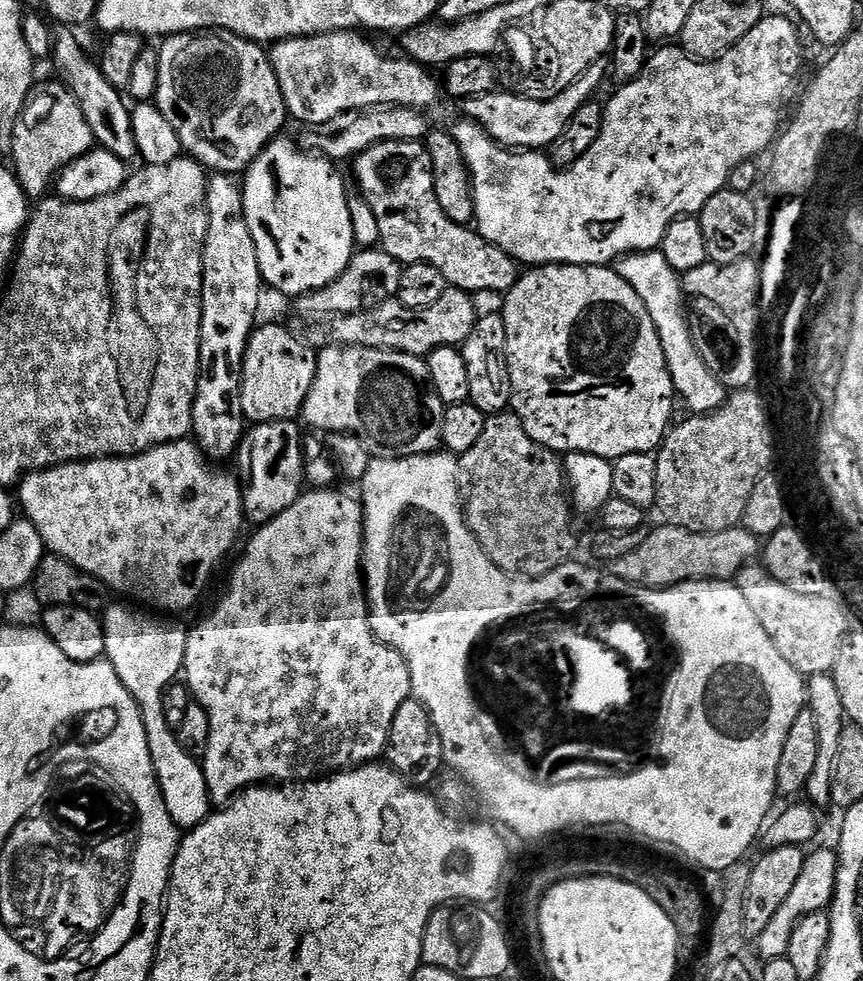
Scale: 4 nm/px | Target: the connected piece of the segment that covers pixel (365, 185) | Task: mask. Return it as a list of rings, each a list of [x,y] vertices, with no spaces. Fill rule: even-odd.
[[[387,140],[381,144],[370,146],[359,156],[355,157],[356,164],[356,184],[359,195],[366,198],[366,202],[370,202],[370,210],[374,210],[374,218],[378,218],[378,234],[380,235],[379,247],[392,255],[392,257],[400,261],[401,265],[406,264],[429,264],[438,270],[442,270],[442,274],[446,278],[446,282],[454,288],[461,288],[469,294],[477,294],[476,292],[500,292],[499,294],[507,294],[517,280],[520,279],[522,272],[518,267],[517,261],[513,260],[510,254],[506,254],[498,246],[494,246],[490,241],[482,239],[471,227],[463,224],[455,224],[450,222],[450,218],[446,218],[442,206],[438,206],[438,194],[434,192],[434,174],[432,173],[432,162],[427,147],[423,143],[414,140]]]

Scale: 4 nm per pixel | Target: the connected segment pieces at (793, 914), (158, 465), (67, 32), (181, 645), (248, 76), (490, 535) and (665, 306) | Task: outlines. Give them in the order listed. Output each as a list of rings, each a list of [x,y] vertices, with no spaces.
[[[820,848],[817,852],[809,851],[804,857],[802,875],[798,877],[798,883],[794,890],[790,890],[786,902],[782,902],[778,914],[770,920],[766,930],[754,941],[754,948],[761,956],[761,961],[767,962],[774,958],[787,956],[790,950],[790,940],[794,938],[794,930],[798,930],[798,922],[815,912],[823,912],[831,905],[836,896],[836,883],[838,882],[838,870],[840,869],[840,858],[835,851],[828,848]]]
[[[191,439],[171,440],[168,444],[160,444],[156,448],[150,448],[147,452],[135,456],[82,460],[75,464],[59,464],[56,468],[44,468],[41,472],[32,472],[29,476],[25,476],[18,485],[18,491],[20,491],[18,504],[19,507],[20,504],[24,507],[23,515],[37,528],[44,540],[45,549],[51,555],[61,556],[62,559],[70,561],[86,574],[101,580],[113,593],[121,592],[122,595],[129,596],[129,598],[124,598],[137,605],[147,606],[160,614],[188,612],[199,602],[200,595],[207,590],[208,583],[212,580],[212,571],[227,558],[228,551],[235,546],[236,539],[240,536],[240,531],[246,528],[240,481],[231,471],[229,471],[230,473],[223,472],[220,468],[223,467],[213,466],[208,457],[201,452],[200,445]]]
[[[63,26],[53,31],[54,50],[50,57],[51,63],[56,63],[61,76],[59,79],[64,87],[70,90],[70,94],[74,94],[82,110],[82,118],[86,118],[86,126],[90,126],[93,141],[125,162],[132,162],[132,159],[135,161],[138,153],[134,142],[134,126],[129,101],[122,95],[121,89],[110,86],[110,82],[106,82],[106,74],[102,74],[99,63],[93,57],[91,60],[84,53],[84,48],[76,36],[79,35],[73,29]]]
[[[127,603],[115,604],[102,616],[106,659],[112,663],[118,678],[122,678],[122,686],[130,690],[134,702],[140,707],[142,722],[146,726],[146,746],[150,746],[150,758],[160,783],[162,798],[166,802],[166,810],[170,810],[170,818],[174,818],[177,828],[181,830],[194,829],[209,816],[214,805],[208,796],[203,763],[190,758],[190,754],[182,750],[176,729],[166,722],[164,709],[164,693],[168,691],[169,684],[181,675],[184,667],[189,629],[175,624],[172,621],[175,619],[161,618]]]
[[[220,28],[199,32],[179,32],[159,45],[158,90],[156,108],[174,126],[180,147],[205,169],[216,174],[240,174],[262,154],[265,146],[281,135],[284,123],[289,123],[288,108],[282,98],[278,74],[274,74],[271,55],[255,40],[247,40]]]
[[[505,410],[496,413],[494,416],[487,417],[486,427],[482,429],[482,435],[479,436],[478,443],[475,446],[470,446],[470,450],[466,450],[466,454],[459,457],[459,461],[458,478],[460,479],[460,499],[464,506],[464,517],[468,520],[468,529],[474,534],[474,538],[480,543],[482,550],[490,558],[490,562],[494,562],[494,566],[498,566],[510,576],[535,578],[550,574],[550,570],[567,564],[573,559],[572,551],[576,548],[575,518],[577,519],[577,517],[574,515],[574,505],[570,499],[570,489],[564,471],[564,460],[546,446],[534,442],[534,438],[530,438],[530,434],[526,434],[526,430],[515,412]]]
[[[663,251],[631,252],[615,261],[614,271],[628,283],[642,298],[646,310],[650,314],[650,322],[654,322],[654,330],[658,330],[658,342],[662,342],[662,350],[668,356],[670,378],[676,387],[677,397],[692,414],[713,412],[728,401],[730,392],[724,383],[706,366],[702,354],[698,350],[696,340],[692,337],[690,312],[686,307],[684,285],[681,273],[666,262]]]

